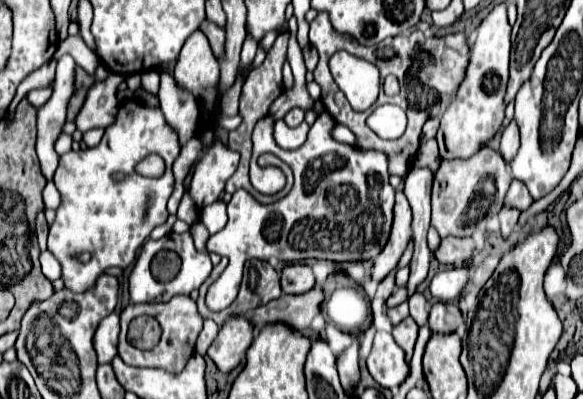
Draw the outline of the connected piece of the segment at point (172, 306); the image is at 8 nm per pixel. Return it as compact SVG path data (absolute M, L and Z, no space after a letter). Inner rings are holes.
M177 294L175 298L171 298L169 302L145 302L145 304L129 304L123 312L121 312L121 334L119 334L119 356L127 366L137 366L137 368L163 368L169 372L181 372L189 360L189 356L195 350L195 340L197 334L201 332L203 326L203 318L197 312L197 304L185 296L185 294ZM141 314L149 314L153 318L157 318L157 322L161 324L161 340L153 350L139 350L135 346L131 346L127 342L127 326L135 316Z

